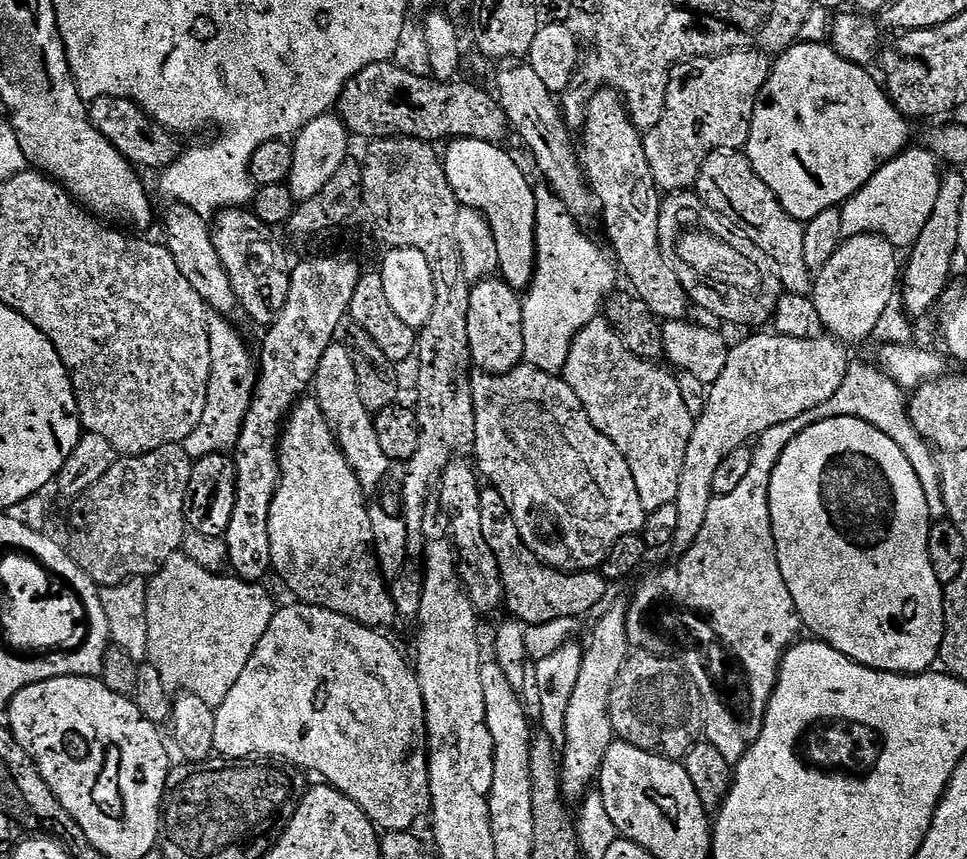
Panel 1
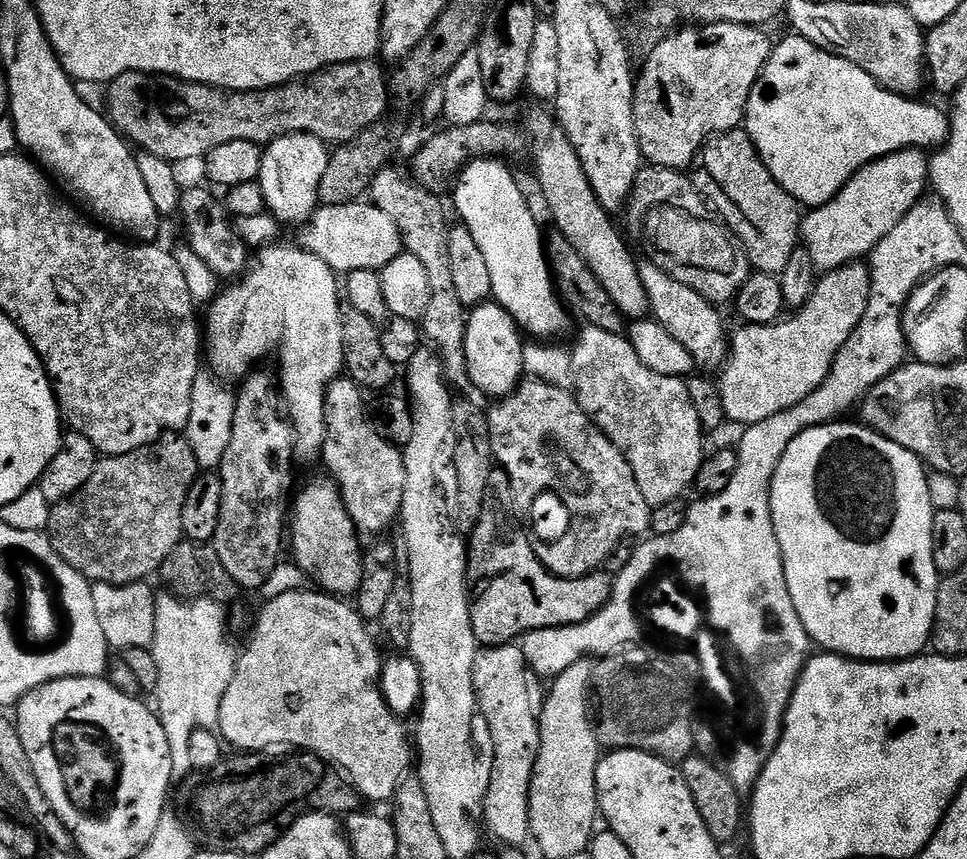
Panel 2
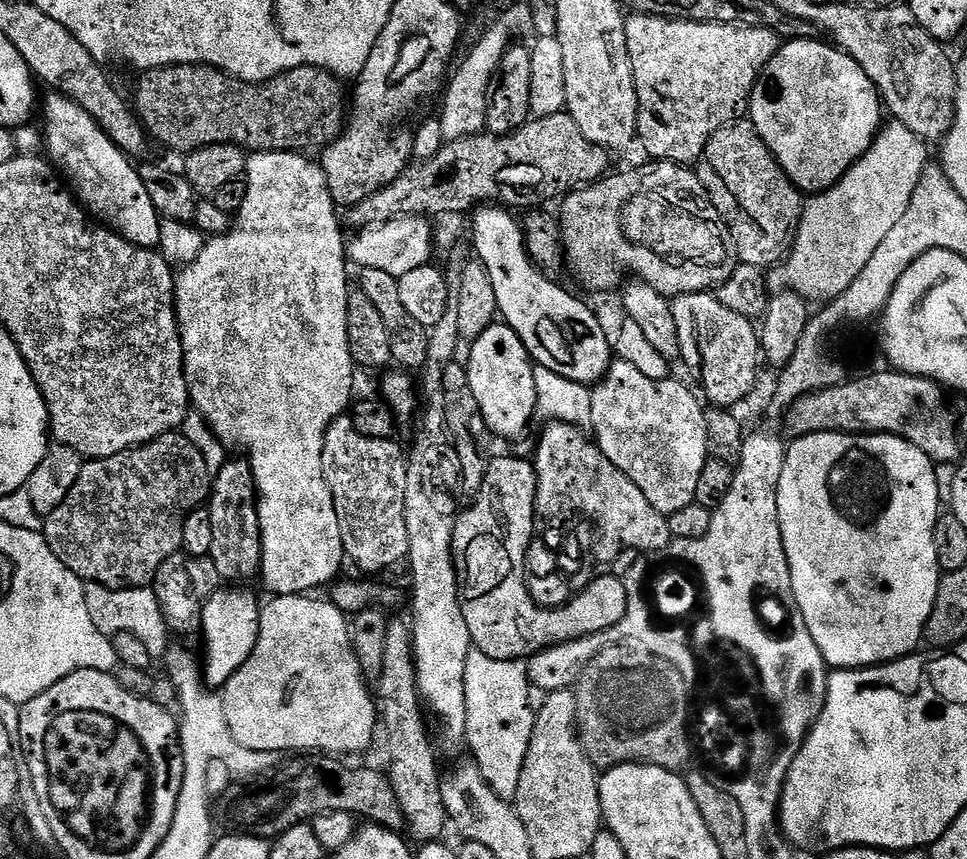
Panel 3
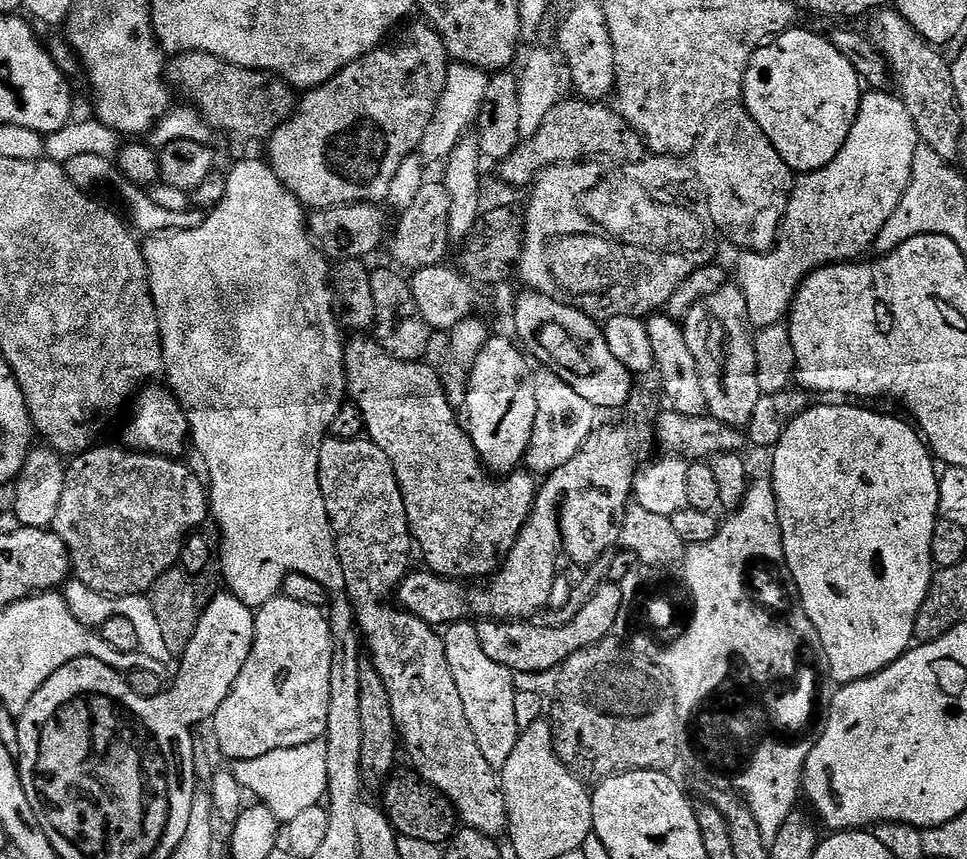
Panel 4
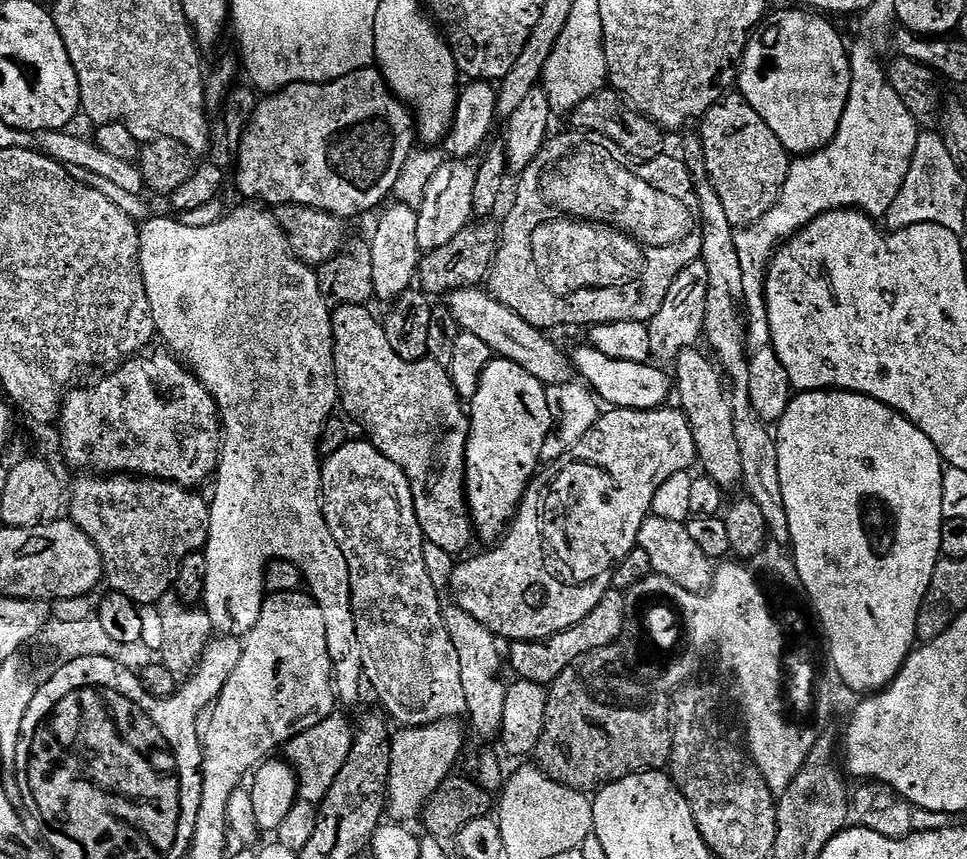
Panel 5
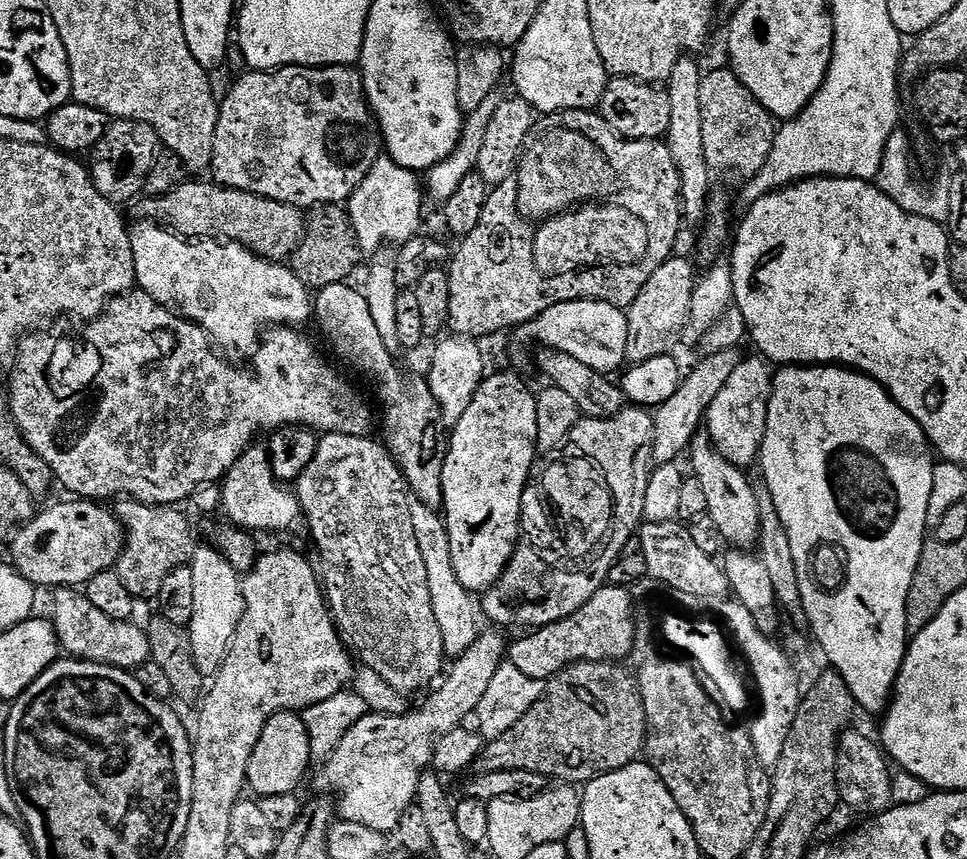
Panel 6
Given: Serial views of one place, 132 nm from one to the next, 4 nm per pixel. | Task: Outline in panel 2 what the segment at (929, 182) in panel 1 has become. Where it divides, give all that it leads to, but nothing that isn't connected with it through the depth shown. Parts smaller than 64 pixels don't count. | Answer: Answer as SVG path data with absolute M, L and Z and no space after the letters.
M914 148L883 156L856 171L833 200L811 209L802 220L802 244L816 269L824 274L833 272L871 254L878 242L920 203L930 184L929 163L929 157Z

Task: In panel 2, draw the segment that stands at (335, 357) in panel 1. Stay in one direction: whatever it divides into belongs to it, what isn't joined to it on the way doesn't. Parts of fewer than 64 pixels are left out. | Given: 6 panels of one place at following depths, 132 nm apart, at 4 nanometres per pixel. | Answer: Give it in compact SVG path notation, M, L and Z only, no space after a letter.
M351 378L335 380L328 387L324 403L324 451L327 475L340 487L346 510L361 537L376 536L401 519L406 466L403 451L388 444L368 425L365 393Z

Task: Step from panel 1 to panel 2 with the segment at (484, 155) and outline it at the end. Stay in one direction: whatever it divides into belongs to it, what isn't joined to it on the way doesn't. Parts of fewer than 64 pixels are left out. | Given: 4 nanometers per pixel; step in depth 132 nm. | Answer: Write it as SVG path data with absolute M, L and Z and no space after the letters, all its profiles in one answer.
M499 159L474 160L459 173L455 192L456 212L460 215L459 223L470 230L478 250L482 250L486 267L490 269L491 299L501 304L511 314L517 328L527 335L528 332L532 335L529 337L540 342L555 341L557 339L555 336L560 336L567 330L570 312L558 295L550 261L546 255L545 237L543 235L540 237L540 224L532 213L533 205L528 198L522 196L517 177L512 176L511 170Z

